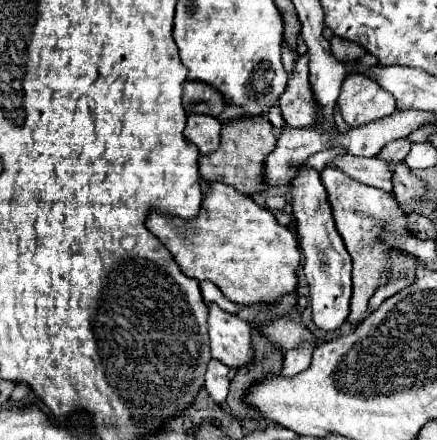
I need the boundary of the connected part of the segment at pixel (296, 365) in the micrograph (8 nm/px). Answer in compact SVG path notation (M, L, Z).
M301 345L299 349L293 349L293 351L287 351L285 357L283 357L283 369L281 369L281 375L283 377L293 377L301 371L305 371L311 363L311 345Z

